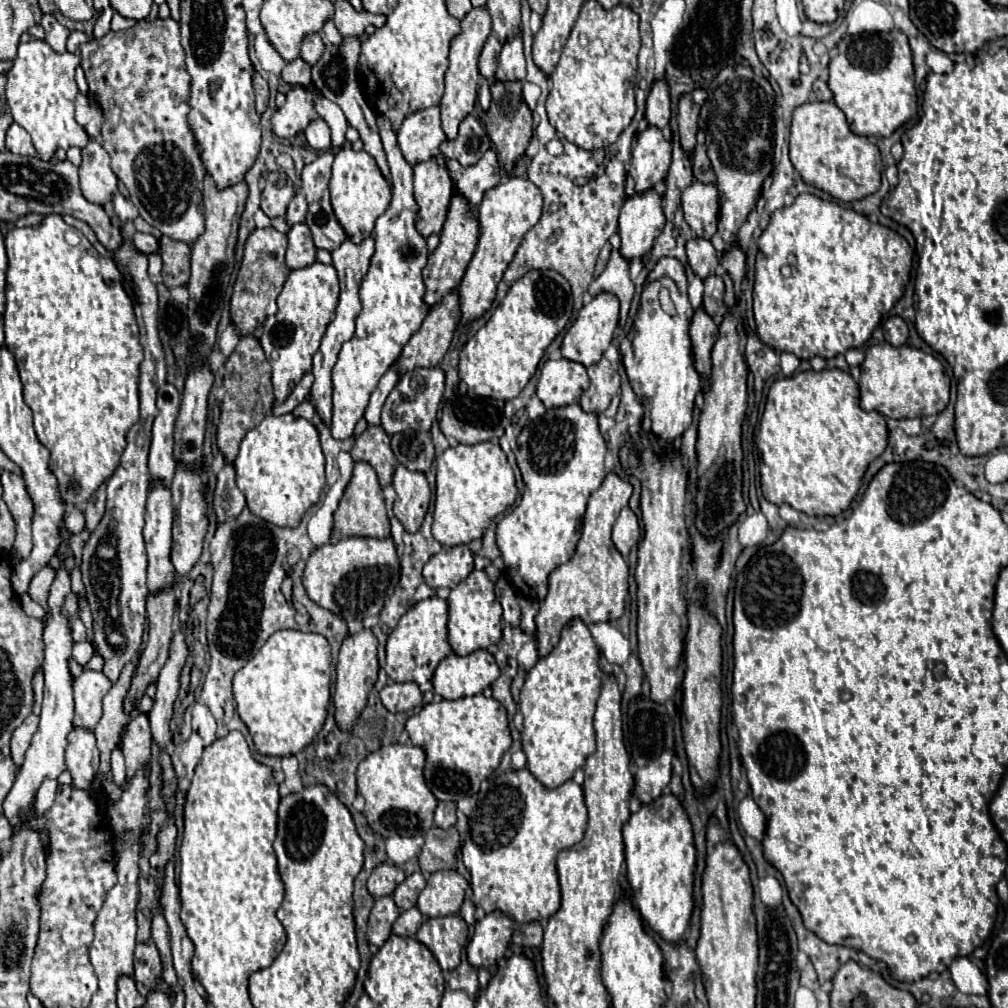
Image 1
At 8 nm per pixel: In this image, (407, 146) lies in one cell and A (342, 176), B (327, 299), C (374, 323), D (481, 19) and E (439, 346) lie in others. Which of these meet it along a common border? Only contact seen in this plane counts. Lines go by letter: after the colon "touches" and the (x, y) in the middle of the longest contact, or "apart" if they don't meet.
A: apart
B: apart
C: touches (401, 150)
D: touches (440, 122)
E: apart

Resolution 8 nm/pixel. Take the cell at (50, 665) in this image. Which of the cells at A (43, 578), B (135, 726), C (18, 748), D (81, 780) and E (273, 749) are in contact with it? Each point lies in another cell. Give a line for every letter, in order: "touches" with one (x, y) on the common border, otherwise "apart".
A: touches (49, 587)
B: apart
C: touches (29, 744)
D: touches (66, 747)
E: apart

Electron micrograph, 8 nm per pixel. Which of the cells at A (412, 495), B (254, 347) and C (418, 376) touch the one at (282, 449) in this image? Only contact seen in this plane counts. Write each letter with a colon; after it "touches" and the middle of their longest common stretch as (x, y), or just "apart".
A: apart
B: touches (247, 432)
C: apart

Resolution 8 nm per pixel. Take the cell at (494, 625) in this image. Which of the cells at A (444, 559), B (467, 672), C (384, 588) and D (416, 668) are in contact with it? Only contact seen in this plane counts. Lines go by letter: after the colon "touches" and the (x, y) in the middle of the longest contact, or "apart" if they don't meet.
A: touches (464, 579)
B: touches (471, 652)
C: apart
D: touches (447, 628)

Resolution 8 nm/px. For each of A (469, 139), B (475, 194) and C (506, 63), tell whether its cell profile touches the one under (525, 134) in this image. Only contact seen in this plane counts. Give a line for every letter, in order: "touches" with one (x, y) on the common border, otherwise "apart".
A: touches (486, 132)
B: touches (498, 160)
C: touches (508, 80)

